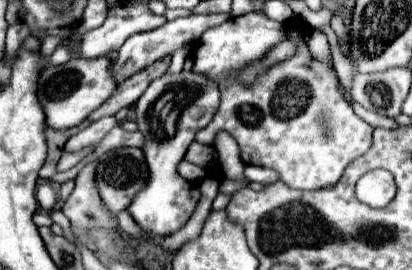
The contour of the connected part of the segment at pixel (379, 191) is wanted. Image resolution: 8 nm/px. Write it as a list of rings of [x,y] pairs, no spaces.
[[[377,172],[377,174],[379,176],[373,176],[373,174],[363,176],[357,188],[357,198],[371,208],[383,208],[395,196],[395,182],[393,182],[391,172],[383,172],[383,174]]]

